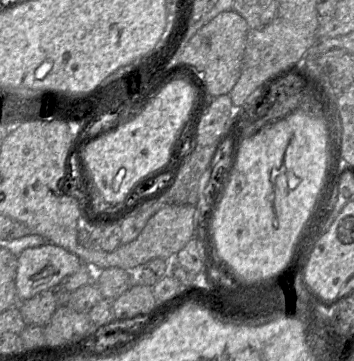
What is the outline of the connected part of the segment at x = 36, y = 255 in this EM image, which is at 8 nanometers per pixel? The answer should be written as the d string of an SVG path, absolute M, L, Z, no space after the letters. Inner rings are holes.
M50 242L26 248L18 255L16 289L19 301L58 288L61 281L78 271L82 264L77 255Z

